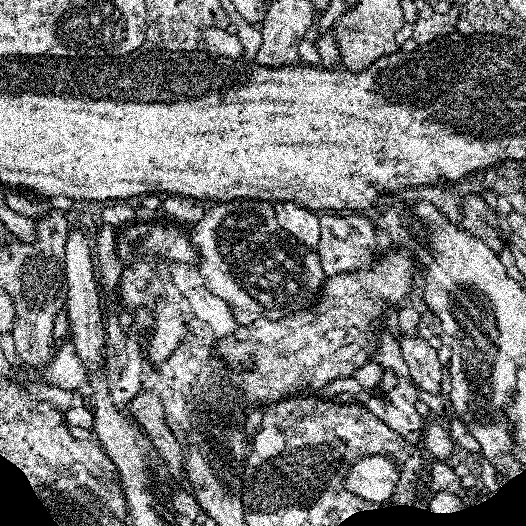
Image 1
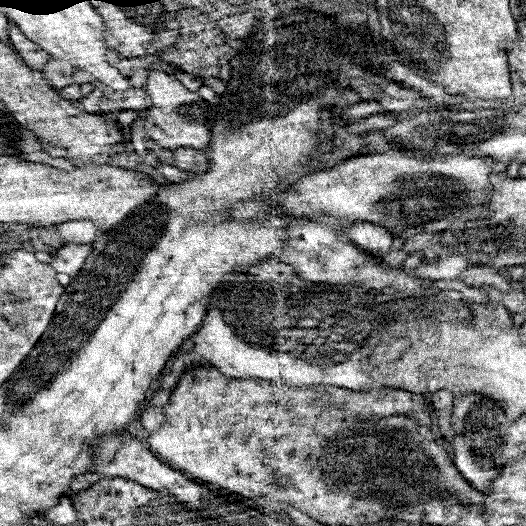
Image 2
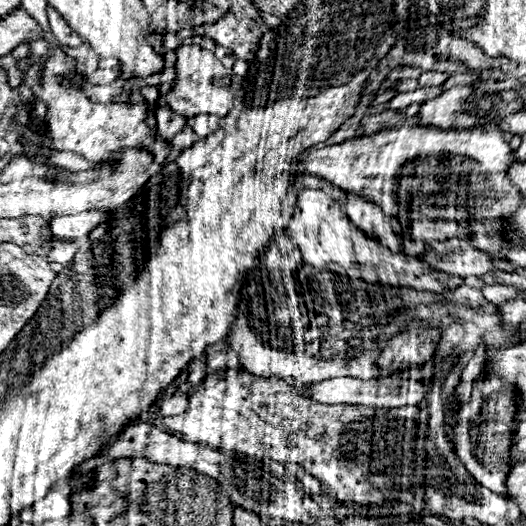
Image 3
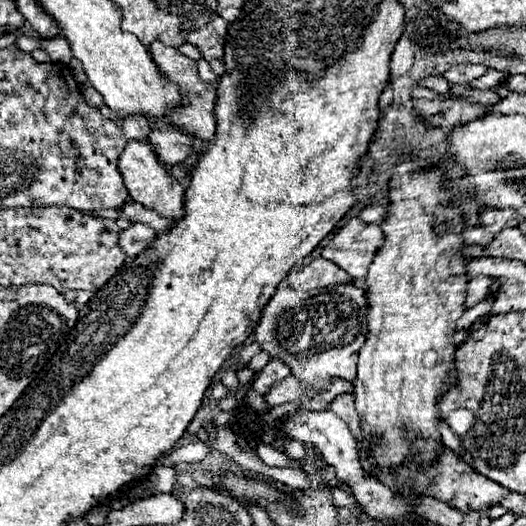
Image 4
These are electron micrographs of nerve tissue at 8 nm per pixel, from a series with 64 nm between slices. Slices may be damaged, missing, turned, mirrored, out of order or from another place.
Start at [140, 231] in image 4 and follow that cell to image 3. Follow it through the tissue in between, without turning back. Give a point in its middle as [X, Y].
[68, 227]

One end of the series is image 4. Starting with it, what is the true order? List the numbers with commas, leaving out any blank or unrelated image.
4, 1, 3, 2

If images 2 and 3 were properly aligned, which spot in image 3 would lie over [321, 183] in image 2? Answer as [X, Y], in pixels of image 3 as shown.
[325, 155]

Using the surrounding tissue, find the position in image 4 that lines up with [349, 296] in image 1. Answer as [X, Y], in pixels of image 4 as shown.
[399, 270]

